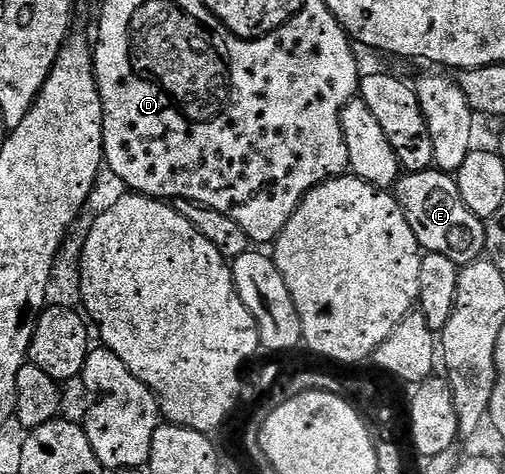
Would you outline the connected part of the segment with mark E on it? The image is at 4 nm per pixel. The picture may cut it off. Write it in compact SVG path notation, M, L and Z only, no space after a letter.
M435 167L419 173L406 173L399 176L396 186L397 196L416 235L419 250L436 255L448 255L452 263L459 267L472 264L486 252L486 222L483 218L468 211L464 199L458 190L458 182L451 174Z

